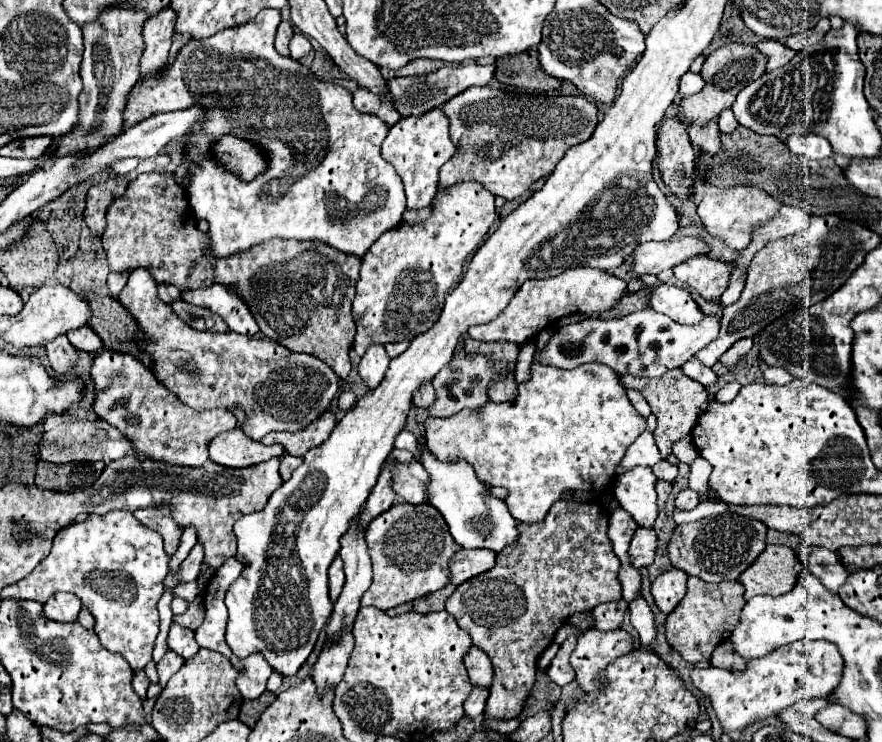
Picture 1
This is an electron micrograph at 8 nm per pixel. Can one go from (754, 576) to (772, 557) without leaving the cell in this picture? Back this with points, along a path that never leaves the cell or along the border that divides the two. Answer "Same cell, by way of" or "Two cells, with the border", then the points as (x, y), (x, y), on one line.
Same cell, by way of (762, 567)

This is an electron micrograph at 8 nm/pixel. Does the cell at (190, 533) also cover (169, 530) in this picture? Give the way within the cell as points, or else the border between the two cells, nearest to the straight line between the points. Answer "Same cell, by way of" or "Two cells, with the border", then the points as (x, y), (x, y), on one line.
Two cells, with the border (169, 559), (172, 559), (172, 556), (174, 556), (176, 550), (178, 550), (181, 535), (183, 534), (183, 529)

